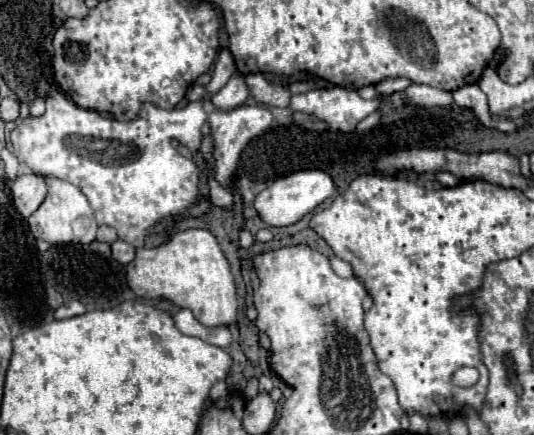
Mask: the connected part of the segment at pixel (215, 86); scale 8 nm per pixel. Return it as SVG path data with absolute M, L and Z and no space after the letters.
M224 48L224 50L220 52L220 56L218 56L218 62L216 62L214 72L212 72L212 82L206 86L206 90L208 90L210 94L218 92L218 90L228 82L228 78L234 74L234 70L236 70L234 58L232 58L230 50Z

